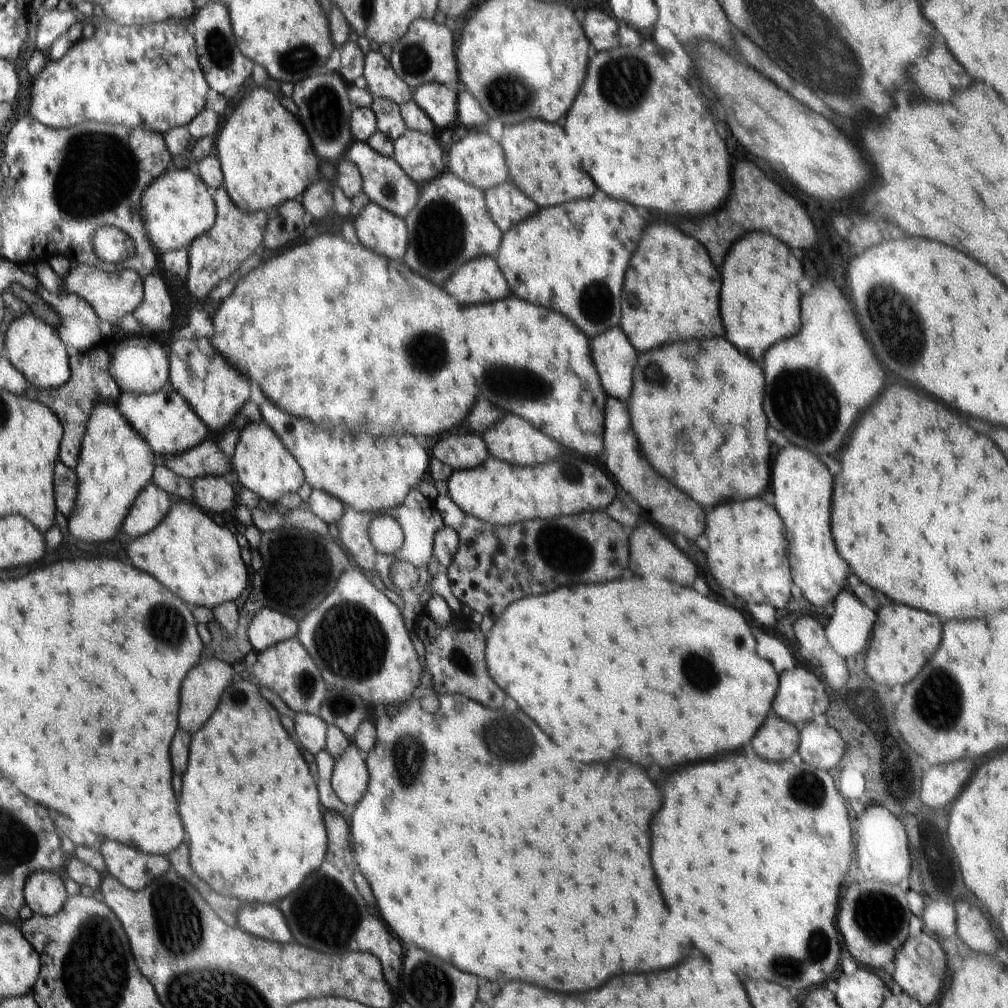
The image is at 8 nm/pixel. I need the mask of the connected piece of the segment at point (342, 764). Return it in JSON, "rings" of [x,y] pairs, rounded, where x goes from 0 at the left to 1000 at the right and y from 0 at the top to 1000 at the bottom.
{"rings":[[[348,736],[343,746],[332,754],[328,779],[333,790],[350,803],[364,783],[366,774],[362,752],[355,746],[355,742]]]}

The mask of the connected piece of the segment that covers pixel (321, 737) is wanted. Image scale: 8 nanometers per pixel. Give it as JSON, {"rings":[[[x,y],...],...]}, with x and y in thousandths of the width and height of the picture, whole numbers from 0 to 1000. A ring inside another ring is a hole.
{"rings":[[[294,707],[292,724],[296,734],[313,750],[324,742],[324,718],[315,709]]]}

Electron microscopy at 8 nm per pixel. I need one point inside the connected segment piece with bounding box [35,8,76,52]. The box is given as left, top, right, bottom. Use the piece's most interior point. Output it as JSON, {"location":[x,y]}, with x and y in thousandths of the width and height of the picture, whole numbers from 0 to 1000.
{"location":[52,23]}

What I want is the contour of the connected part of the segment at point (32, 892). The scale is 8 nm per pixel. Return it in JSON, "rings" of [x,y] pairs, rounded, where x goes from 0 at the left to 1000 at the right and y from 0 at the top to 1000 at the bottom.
{"rings":[[[47,863],[35,865],[26,875],[26,890],[33,907],[56,909],[66,895],[60,867]]]}

